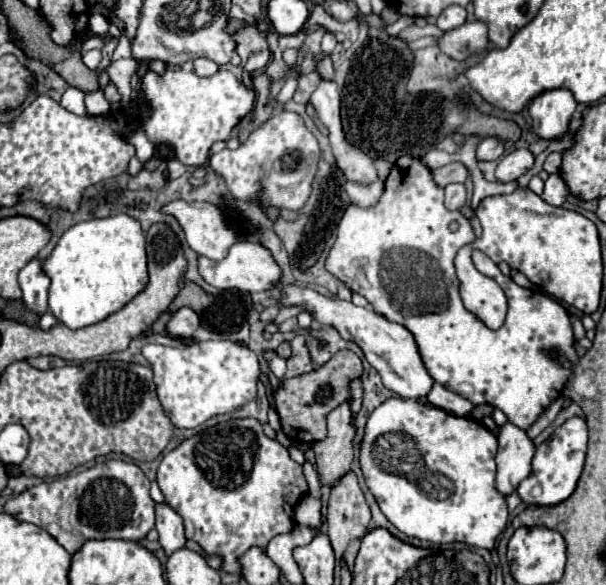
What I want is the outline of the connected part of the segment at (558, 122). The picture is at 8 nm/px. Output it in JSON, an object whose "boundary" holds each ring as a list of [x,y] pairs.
{"boundary":[[[567,89],[547,91],[529,105],[529,115],[533,119],[533,131],[541,139],[563,139],[569,131],[571,115],[575,111],[575,99]]]}

